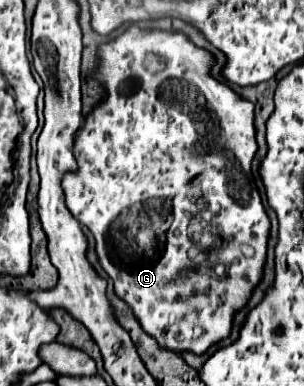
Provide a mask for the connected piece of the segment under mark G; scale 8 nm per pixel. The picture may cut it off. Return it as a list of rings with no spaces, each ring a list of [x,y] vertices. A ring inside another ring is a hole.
[[[131,26],[127,32],[117,36],[115,40],[111,40],[107,44],[101,44],[99,56],[101,56],[101,66],[93,76],[101,84],[105,84],[109,96],[107,96],[105,102],[95,106],[95,110],[87,116],[85,126],[75,136],[75,150],[73,152],[77,156],[79,170],[65,174],[65,178],[61,182],[61,186],[65,190],[67,208],[71,210],[71,214],[83,226],[87,226],[93,232],[93,236],[97,240],[95,250],[99,254],[103,270],[115,282],[115,292],[133,308],[133,314],[141,322],[143,330],[147,334],[155,336],[157,342],[161,346],[167,346],[169,350],[175,350],[175,352],[191,350],[195,354],[203,354],[211,344],[229,336],[233,314],[239,308],[245,306],[245,302],[251,296],[251,290],[257,286],[257,282],[261,280],[261,274],[263,274],[263,264],[265,264],[265,254],[267,254],[267,238],[269,238],[269,216],[263,208],[259,190],[257,190],[253,174],[251,174],[251,160],[257,152],[255,126],[253,126],[253,104],[239,98],[223,82],[217,82],[215,78],[211,78],[209,68],[213,64],[213,56],[209,52],[197,48],[195,44],[191,44],[187,40],[187,36],[183,36],[183,34],[161,32],[161,30],[147,32],[147,30],[139,30],[137,26]],[[205,220],[211,220],[211,222],[217,220],[217,226],[225,226],[223,228],[225,232],[219,230],[219,236],[223,236],[223,238],[215,238],[215,240],[221,242],[219,246],[215,246],[211,250],[205,250],[205,252],[197,250],[197,254],[193,256],[193,254],[189,254],[187,248],[189,248],[195,232],[201,230],[201,234],[205,234],[203,232],[203,222]],[[241,246],[251,246],[255,250],[255,254],[245,256]]]

